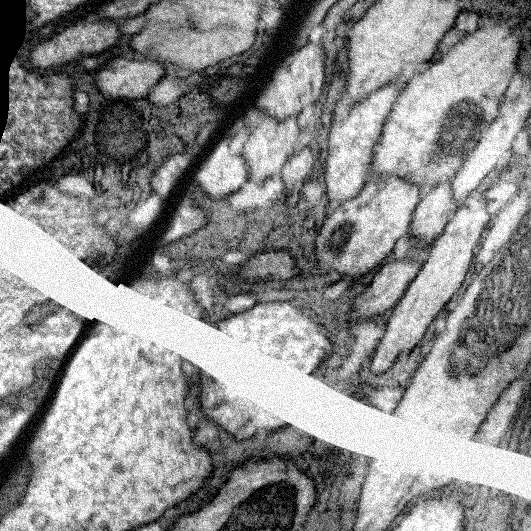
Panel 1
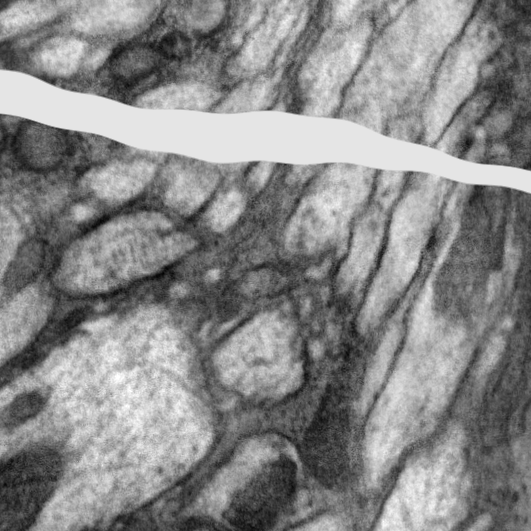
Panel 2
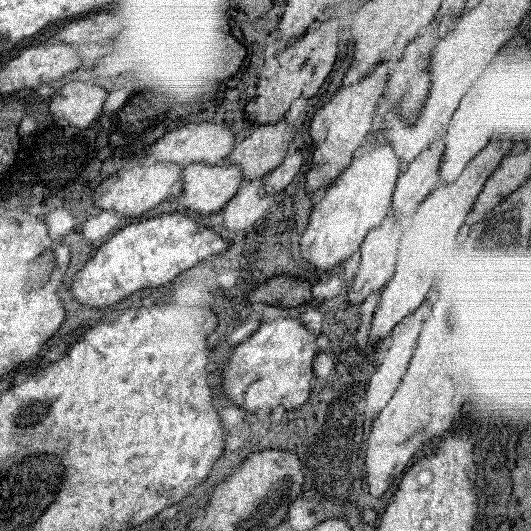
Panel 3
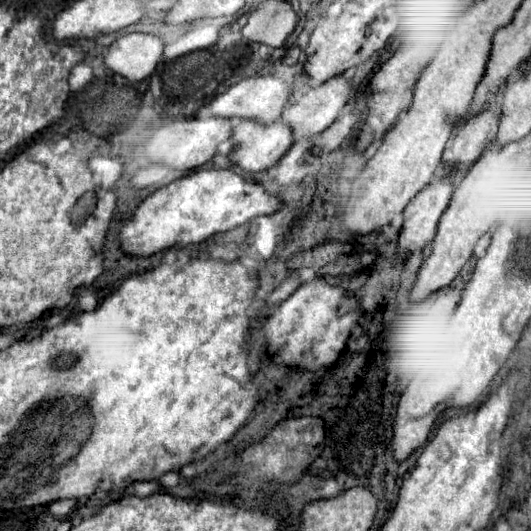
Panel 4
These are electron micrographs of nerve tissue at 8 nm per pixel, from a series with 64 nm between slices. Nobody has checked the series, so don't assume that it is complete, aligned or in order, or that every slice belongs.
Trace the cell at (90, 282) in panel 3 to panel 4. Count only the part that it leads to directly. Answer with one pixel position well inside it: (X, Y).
(187, 211)

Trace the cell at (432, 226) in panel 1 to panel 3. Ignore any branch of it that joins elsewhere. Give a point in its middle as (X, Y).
(417, 182)

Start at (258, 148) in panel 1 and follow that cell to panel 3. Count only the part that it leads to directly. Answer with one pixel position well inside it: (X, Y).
(264, 150)

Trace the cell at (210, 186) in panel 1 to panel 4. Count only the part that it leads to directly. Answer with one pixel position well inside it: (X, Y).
(256, 147)

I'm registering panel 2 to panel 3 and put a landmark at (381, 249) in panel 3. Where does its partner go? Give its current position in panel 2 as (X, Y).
(371, 224)

